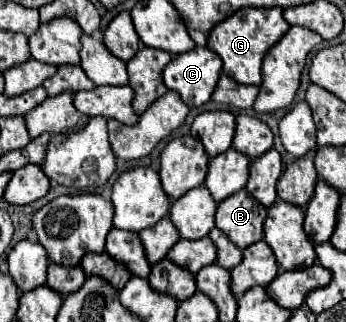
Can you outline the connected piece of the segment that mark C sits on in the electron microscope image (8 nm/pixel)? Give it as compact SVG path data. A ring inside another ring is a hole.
M195 46L193 50L175 56L163 70L163 80L169 90L177 90L185 104L205 104L219 80L223 62L209 48Z

